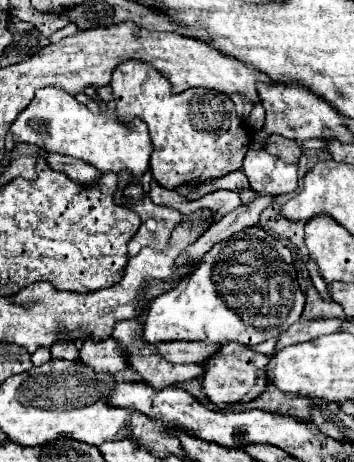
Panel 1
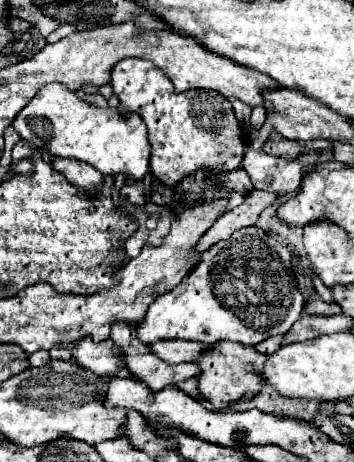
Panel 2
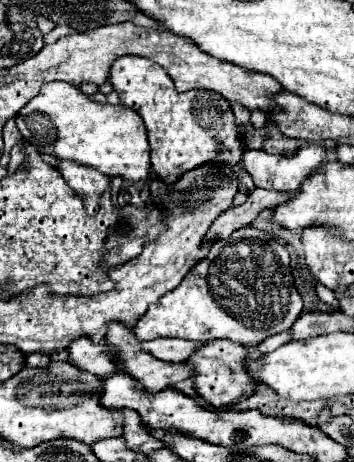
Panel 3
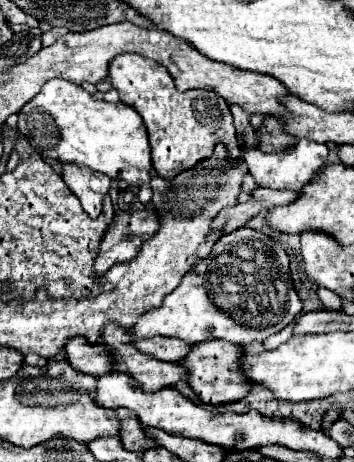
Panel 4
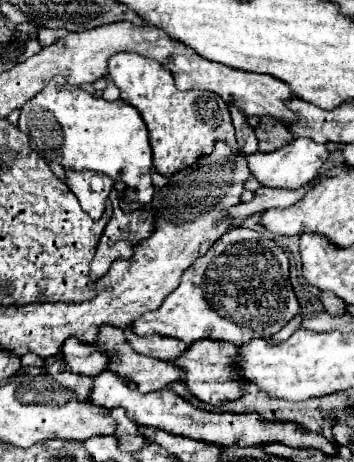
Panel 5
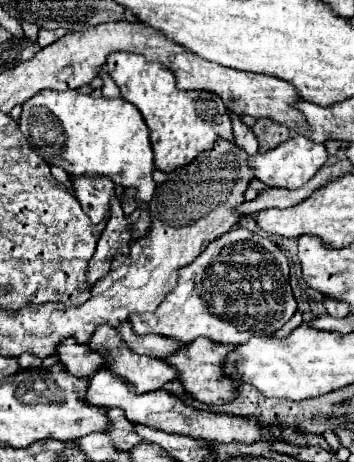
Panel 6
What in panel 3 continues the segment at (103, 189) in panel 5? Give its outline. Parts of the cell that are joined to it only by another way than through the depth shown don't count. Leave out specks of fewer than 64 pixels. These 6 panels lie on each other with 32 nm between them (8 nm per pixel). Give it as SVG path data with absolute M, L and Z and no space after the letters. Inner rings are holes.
M60 160L58 170L64 176L66 184L70 184L70 188L82 198L86 212L90 216L96 214L100 210L100 198L106 192L110 178L96 172L94 168L86 168L68 160Z

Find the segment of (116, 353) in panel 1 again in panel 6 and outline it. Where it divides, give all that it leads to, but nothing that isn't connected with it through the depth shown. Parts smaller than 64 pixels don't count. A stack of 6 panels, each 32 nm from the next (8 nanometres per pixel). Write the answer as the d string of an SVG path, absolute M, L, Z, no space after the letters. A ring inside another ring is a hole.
M72 338L58 344L56 356L64 364L66 372L72 374L72 376L78 376L78 378L92 376L92 372L96 372L104 364L104 360L102 360L102 356L98 352L90 350L84 344L78 344Z

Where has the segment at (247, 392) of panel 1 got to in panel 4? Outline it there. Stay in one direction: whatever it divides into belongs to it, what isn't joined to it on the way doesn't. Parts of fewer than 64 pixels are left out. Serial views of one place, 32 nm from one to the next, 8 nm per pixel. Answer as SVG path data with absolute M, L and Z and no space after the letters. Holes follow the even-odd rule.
M206 340L204 344L194 344L188 356L184 356L178 364L188 368L188 384L196 392L196 396L206 404L226 404L242 400L248 394L250 382L240 370L242 346L236 346L226 340Z

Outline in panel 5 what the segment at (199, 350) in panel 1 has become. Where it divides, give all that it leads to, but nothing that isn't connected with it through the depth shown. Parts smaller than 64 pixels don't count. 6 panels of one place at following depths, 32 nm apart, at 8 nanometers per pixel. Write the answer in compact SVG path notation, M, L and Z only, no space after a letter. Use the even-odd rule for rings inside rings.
M124 328L124 336L138 354L148 354L150 358L160 360L174 360L188 348L182 340L172 340L166 336L136 336L130 328Z

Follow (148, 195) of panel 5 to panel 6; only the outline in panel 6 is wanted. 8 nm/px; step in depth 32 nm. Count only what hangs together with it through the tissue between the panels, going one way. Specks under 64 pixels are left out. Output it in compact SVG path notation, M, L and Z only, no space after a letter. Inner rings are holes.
M42 90L36 96L32 96L22 110L20 116L20 128L26 140L30 142L30 148L50 166L58 166L66 170L70 176L106 176L114 184L124 188L138 188L138 198L144 202L150 202L154 194L154 158L152 158L152 146L150 146L150 130L140 116L138 108L134 104L128 104L122 98L94 98L90 94L80 94L76 90L66 92L54 92L54 90Z

